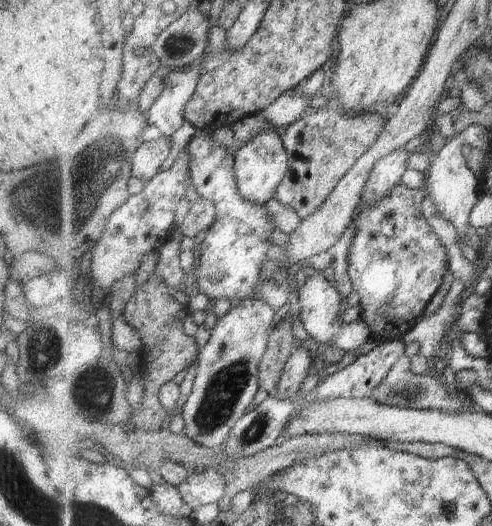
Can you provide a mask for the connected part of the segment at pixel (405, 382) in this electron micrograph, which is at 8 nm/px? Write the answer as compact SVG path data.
M401 356L401 359L391 368L388 376L373 390L370 398L381 405L400 407L403 409L420 409L429 411L444 411L450 414L472 410L472 398L468 400L466 391L450 390L436 378L428 374L415 375L410 372L410 358Z

